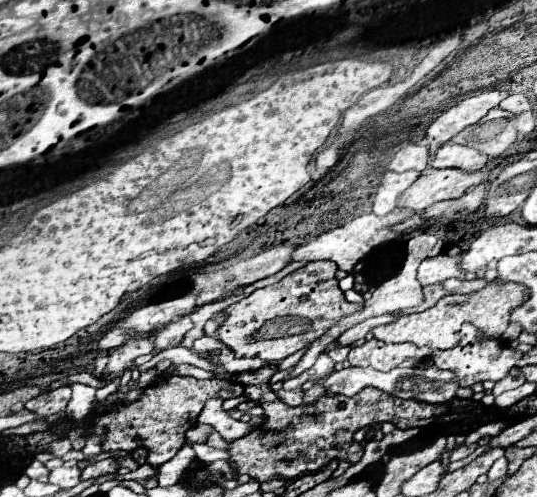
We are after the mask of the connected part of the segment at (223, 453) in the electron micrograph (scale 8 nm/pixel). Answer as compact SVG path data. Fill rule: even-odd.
M186 438L186 443L192 445L197 459L204 463L211 463L220 459L230 462L230 455L226 450L211 448L206 443L190 443L188 438Z

